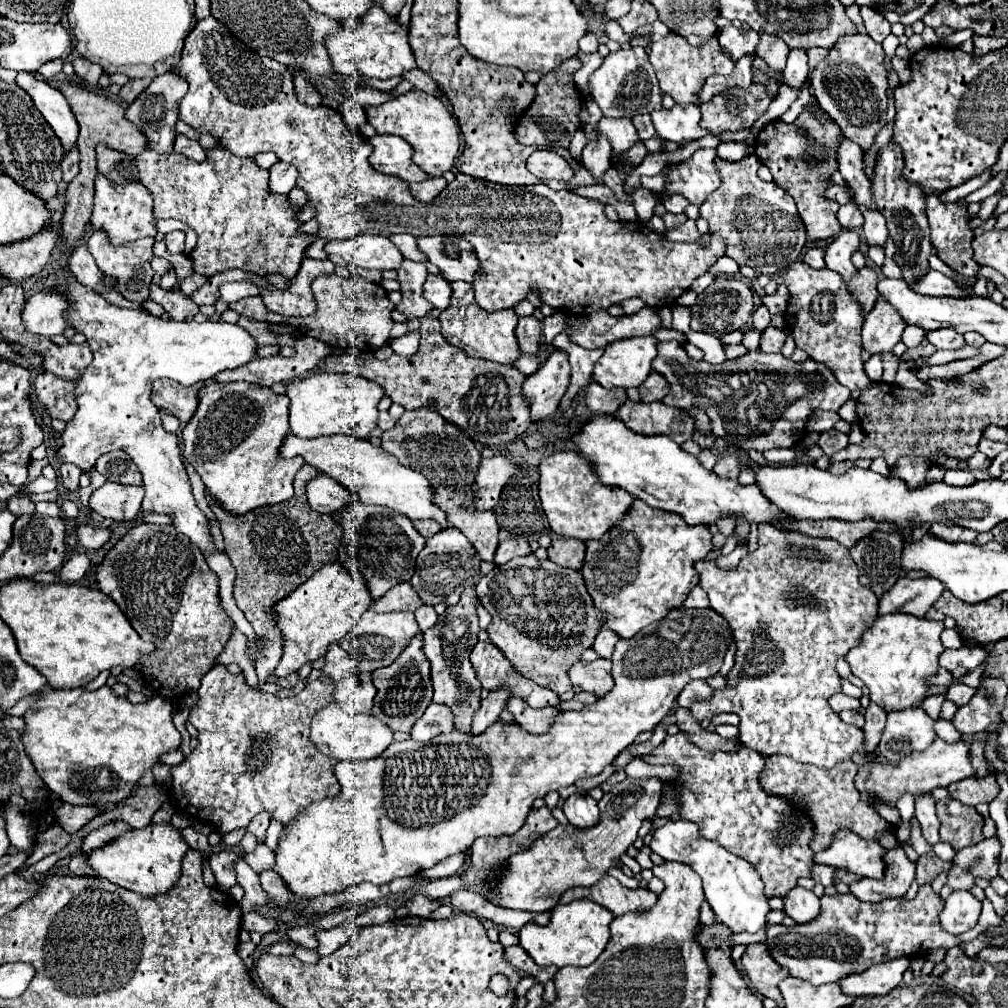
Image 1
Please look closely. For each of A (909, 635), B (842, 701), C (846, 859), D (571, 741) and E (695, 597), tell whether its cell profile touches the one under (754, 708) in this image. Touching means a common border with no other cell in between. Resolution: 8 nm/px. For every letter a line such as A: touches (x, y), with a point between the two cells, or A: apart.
A: touches (861, 636)
B: touches (829, 703)
C: apart
D: touches (725, 620)
E: touches (706, 593)

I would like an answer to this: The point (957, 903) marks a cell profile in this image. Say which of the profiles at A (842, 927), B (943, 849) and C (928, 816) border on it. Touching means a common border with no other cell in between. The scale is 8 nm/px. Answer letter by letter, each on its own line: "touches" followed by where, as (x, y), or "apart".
A: touches (941, 925)
B: apart
C: apart

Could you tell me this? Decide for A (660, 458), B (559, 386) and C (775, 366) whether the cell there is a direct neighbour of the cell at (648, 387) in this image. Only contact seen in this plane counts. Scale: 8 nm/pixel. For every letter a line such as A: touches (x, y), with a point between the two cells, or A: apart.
A: apart
B: apart
C: touches (665, 380)

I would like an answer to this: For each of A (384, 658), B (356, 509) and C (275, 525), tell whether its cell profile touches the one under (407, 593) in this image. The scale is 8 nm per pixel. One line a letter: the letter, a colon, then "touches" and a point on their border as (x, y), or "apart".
A: touches (391, 611)
B: touches (388, 590)
C: apart

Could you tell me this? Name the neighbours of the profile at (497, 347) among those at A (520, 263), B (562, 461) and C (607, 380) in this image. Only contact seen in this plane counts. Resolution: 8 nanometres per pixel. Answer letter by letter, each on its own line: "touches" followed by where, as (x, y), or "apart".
A: touches (501, 310)
B: apart
C: apart

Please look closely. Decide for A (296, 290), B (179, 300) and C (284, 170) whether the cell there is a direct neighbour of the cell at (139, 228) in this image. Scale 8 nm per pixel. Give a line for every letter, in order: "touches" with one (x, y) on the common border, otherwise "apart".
A: apart
B: apart
C: apart

